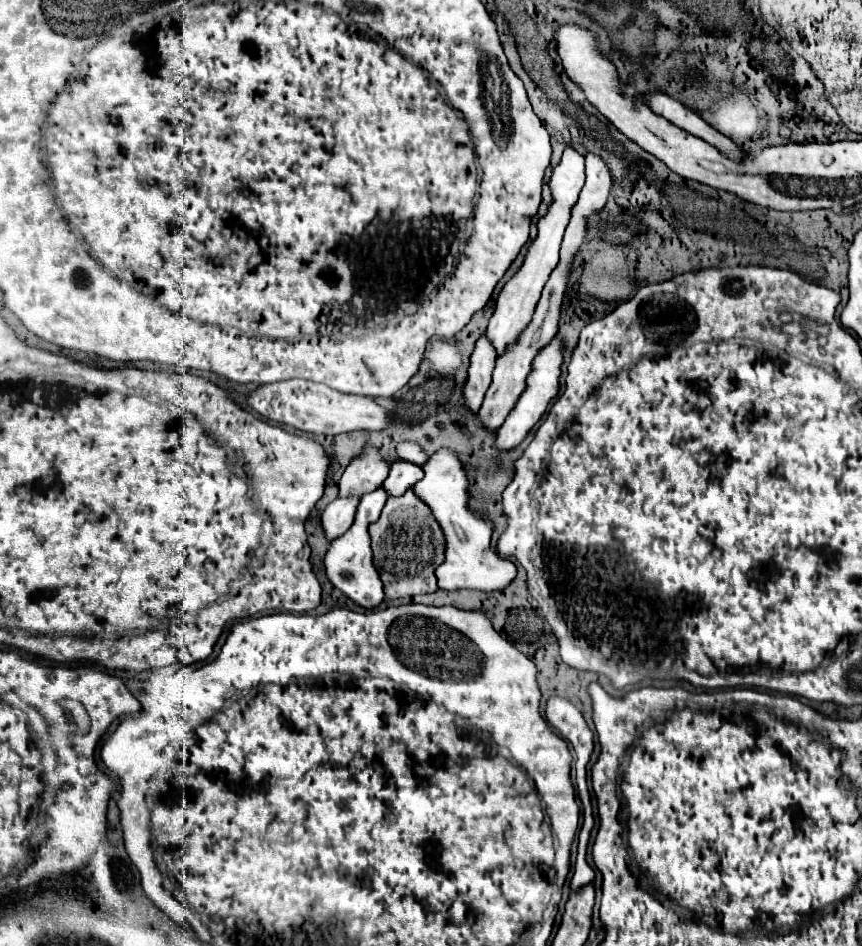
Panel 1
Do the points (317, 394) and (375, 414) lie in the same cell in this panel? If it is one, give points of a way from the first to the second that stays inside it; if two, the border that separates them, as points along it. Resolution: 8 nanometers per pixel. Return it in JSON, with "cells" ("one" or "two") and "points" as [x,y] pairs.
{"cells":"one","points":[[314,404],[355,410]]}

